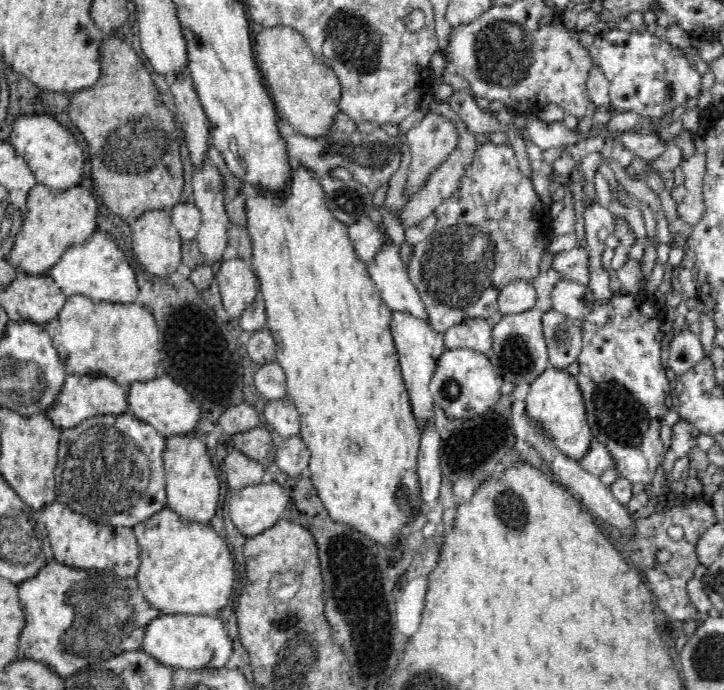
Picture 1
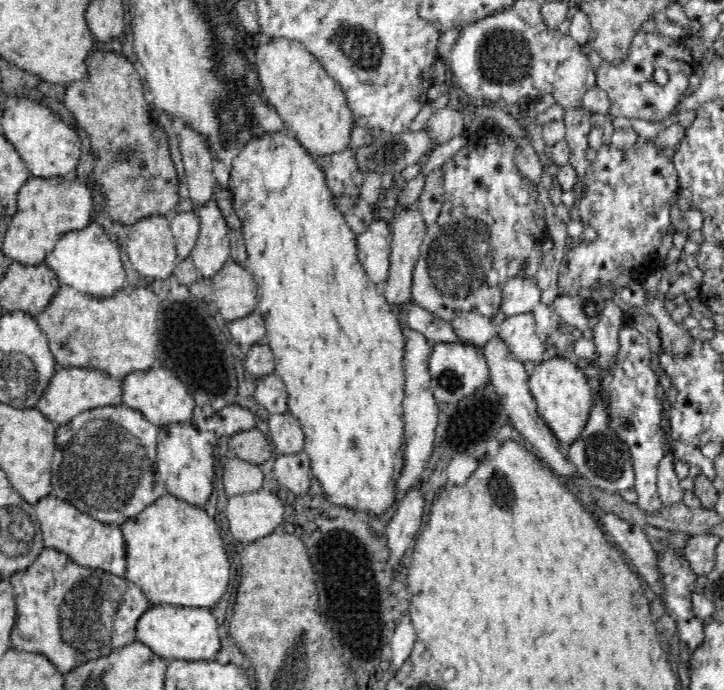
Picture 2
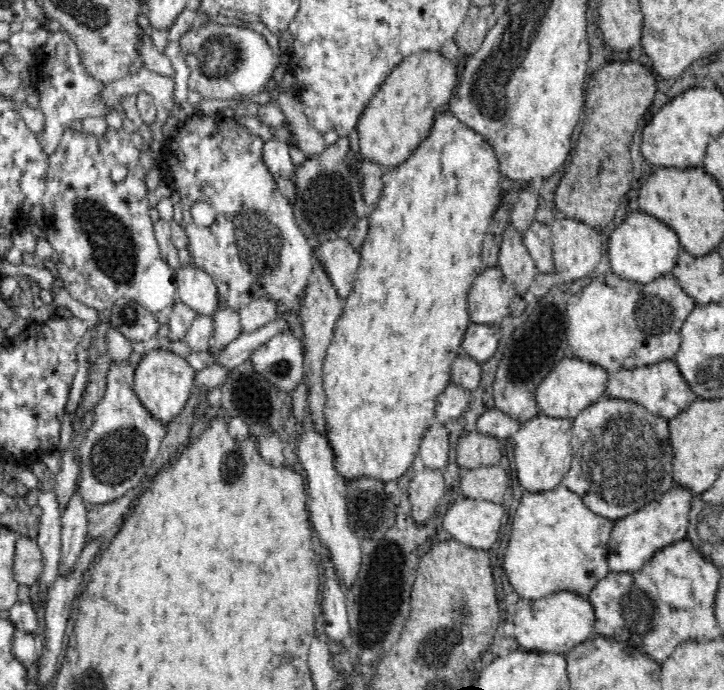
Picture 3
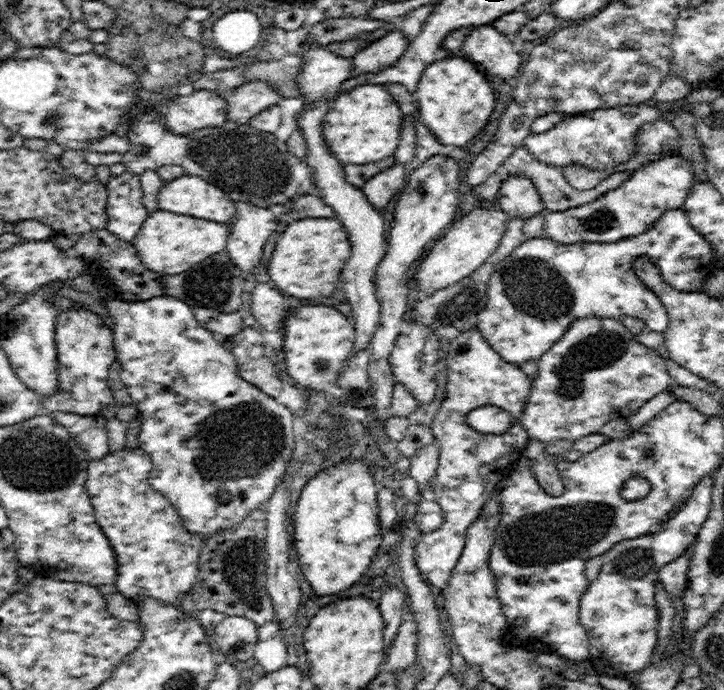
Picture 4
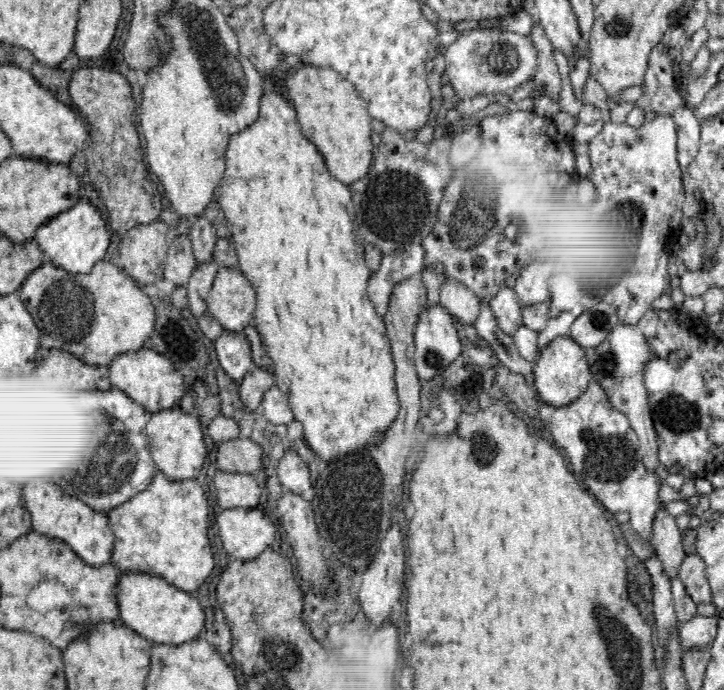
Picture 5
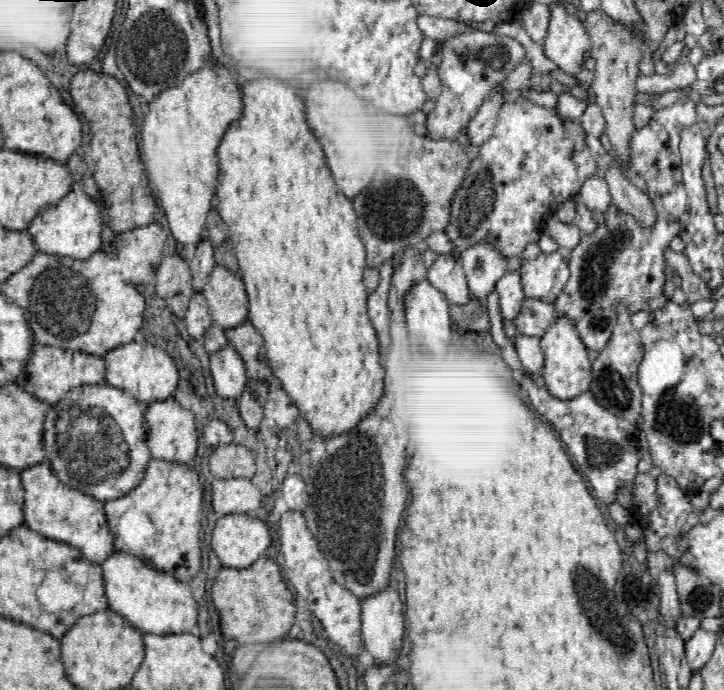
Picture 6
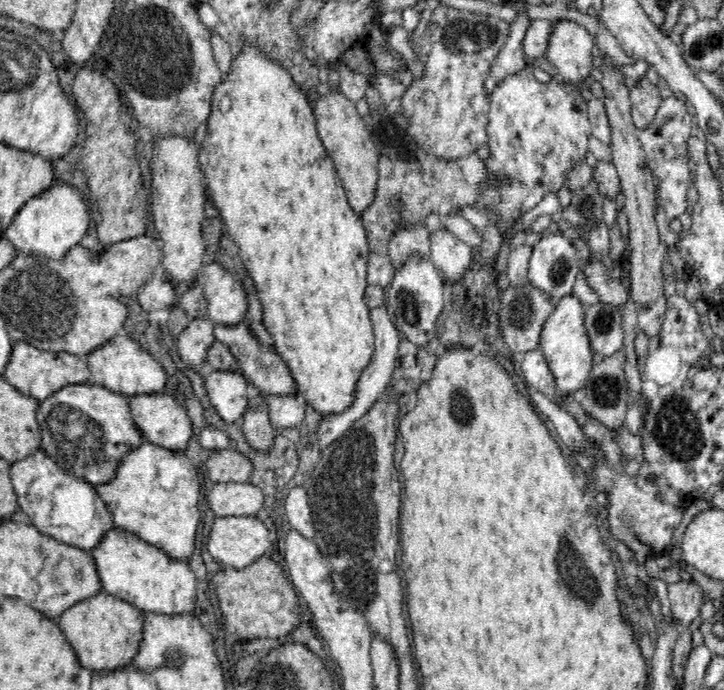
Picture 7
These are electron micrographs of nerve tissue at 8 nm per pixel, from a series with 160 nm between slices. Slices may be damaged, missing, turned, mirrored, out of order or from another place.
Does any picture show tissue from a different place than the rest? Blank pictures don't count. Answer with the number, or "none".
4

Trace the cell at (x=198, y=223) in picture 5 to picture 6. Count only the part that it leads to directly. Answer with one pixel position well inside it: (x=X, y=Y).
(x=204, y=262)

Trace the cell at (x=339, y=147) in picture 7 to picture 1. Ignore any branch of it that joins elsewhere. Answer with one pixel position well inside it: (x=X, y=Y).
(x=307, y=92)

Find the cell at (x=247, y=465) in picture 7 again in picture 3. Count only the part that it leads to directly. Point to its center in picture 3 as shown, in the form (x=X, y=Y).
(x=476, y=450)

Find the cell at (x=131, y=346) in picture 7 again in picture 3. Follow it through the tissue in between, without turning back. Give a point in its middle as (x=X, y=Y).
(x=574, y=384)

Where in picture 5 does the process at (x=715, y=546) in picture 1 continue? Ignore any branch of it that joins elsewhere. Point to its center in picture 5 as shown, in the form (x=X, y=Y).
(x=693, y=574)

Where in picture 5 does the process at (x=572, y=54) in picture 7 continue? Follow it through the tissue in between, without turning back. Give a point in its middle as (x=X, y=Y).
(x=552, y=8)

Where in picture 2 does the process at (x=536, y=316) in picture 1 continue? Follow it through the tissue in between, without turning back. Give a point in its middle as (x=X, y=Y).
(x=521, y=336)

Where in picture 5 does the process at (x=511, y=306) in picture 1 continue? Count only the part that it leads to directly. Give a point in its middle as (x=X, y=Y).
(x=531, y=286)

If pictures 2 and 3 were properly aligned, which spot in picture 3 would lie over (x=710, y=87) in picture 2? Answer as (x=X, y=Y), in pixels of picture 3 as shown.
(x=13, y=87)

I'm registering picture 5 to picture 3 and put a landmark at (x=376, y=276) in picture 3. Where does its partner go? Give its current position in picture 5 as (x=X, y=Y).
(x=347, y=276)

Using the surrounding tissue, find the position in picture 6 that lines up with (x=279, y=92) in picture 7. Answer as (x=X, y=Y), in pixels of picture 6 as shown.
(x=282, y=86)

